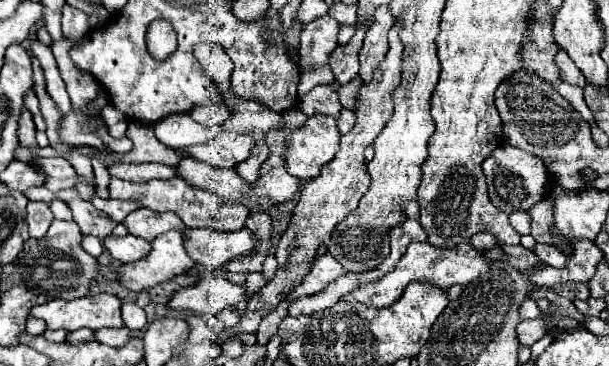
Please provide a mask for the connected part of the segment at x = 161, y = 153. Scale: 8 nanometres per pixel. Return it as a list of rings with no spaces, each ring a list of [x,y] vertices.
[[[129,122],[127,128],[127,138],[133,142],[133,150],[131,154],[117,154],[115,152],[105,153],[92,146],[81,146],[83,154],[88,158],[97,155],[105,167],[115,162],[159,162],[165,166],[177,166],[179,160],[183,158],[181,154],[177,154],[173,148],[167,148],[165,144],[161,144],[155,134],[153,134],[153,124],[145,124],[145,122]]]

